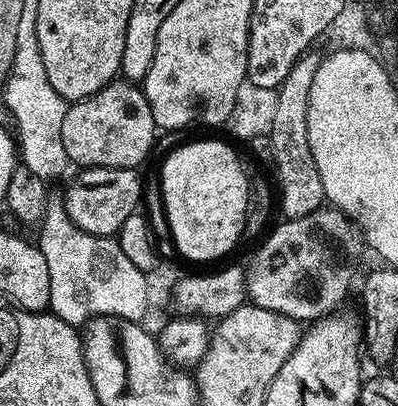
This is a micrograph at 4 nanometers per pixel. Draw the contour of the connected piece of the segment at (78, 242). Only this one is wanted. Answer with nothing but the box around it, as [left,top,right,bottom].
[36,199,150,326]

